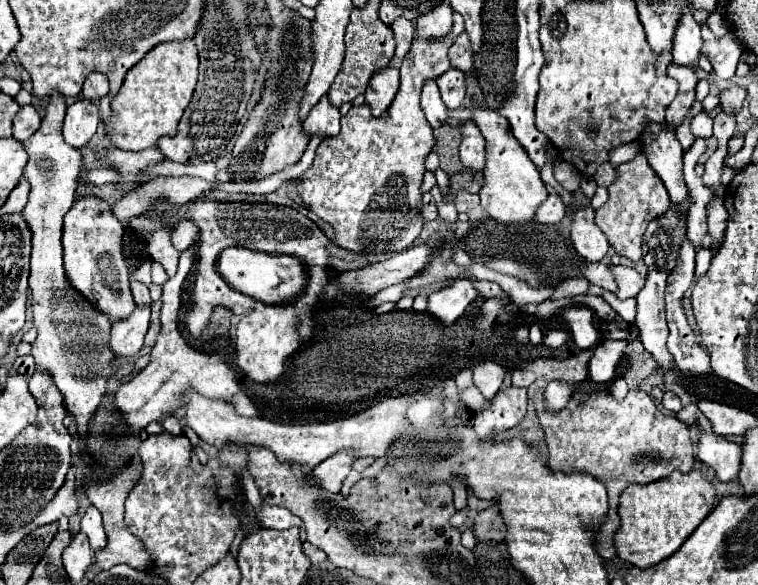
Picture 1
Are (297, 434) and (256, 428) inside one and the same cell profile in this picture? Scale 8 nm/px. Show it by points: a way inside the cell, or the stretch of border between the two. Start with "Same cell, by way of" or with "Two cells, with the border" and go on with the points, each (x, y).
Same cell, by way of (277, 432)

